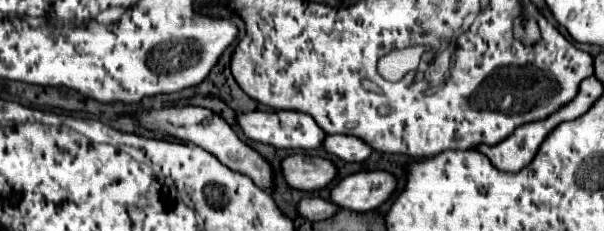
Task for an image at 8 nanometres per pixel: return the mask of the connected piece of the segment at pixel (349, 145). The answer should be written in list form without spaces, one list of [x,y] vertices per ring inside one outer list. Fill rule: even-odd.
[[[344,134],[326,136],[322,150],[338,156],[344,162],[364,162],[372,154],[372,148],[366,142],[362,142],[356,136],[344,136]]]

